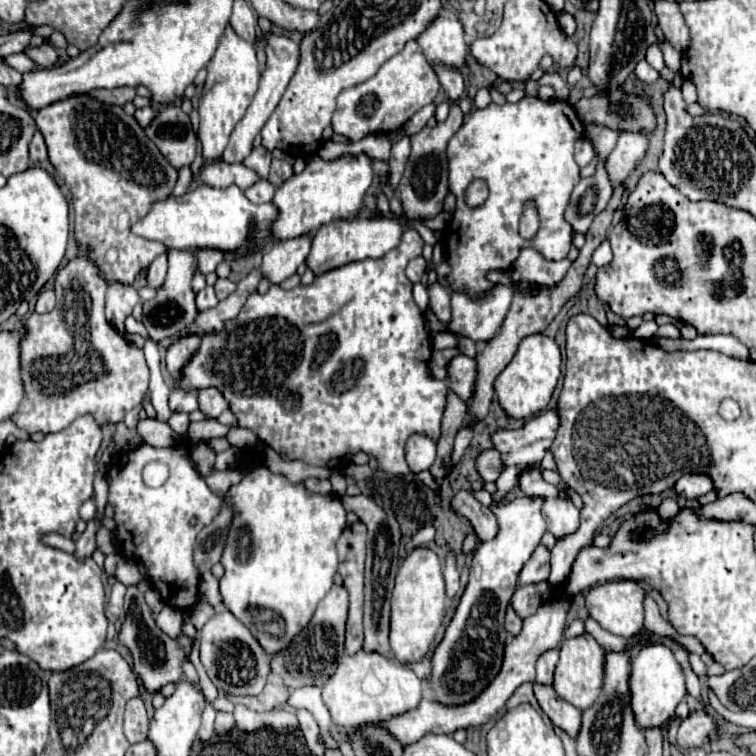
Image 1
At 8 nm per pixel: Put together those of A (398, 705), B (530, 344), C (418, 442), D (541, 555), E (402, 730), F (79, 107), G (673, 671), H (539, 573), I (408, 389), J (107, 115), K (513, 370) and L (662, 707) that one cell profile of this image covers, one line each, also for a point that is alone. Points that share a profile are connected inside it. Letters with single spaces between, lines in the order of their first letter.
A
B K
C
D H
E
F J
G L
I

